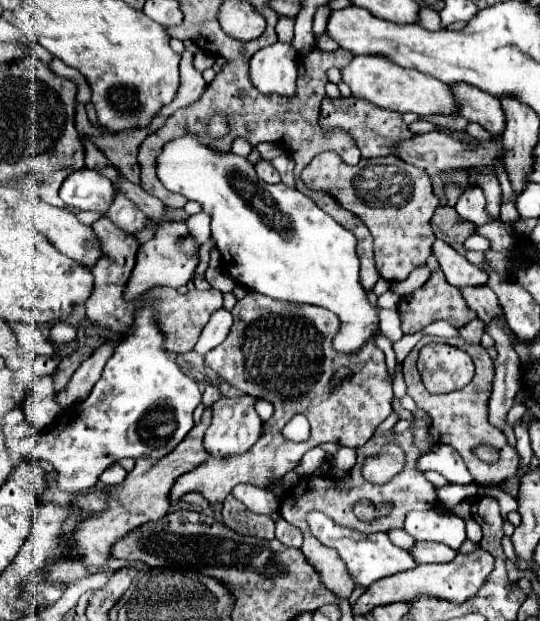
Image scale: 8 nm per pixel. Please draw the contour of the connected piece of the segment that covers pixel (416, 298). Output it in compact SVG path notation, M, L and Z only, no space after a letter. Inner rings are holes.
M436 270L432 272L430 278L426 280L426 283L422 288L414 290L410 296L404 296L398 304L398 314L400 314L400 320L402 320L402 332L404 334L414 334L416 332L422 332L428 324L436 322L436 320L446 320L450 322L454 328L462 328L466 326L470 320L478 318L474 314L472 308L468 308L466 300L462 298L460 290L450 286L446 282L446 278L442 270Z

